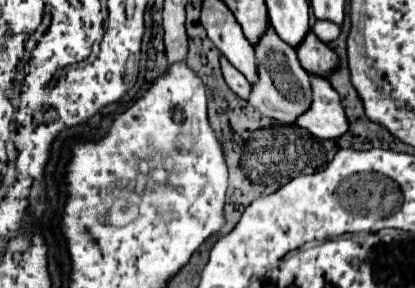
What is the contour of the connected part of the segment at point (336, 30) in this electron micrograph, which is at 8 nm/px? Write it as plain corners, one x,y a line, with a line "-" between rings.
315,22
315,26
313,26
313,34
321,40
321,42
333,42
333,40
337,40
339,38
339,34
341,34
341,28
339,26
335,26
333,22

